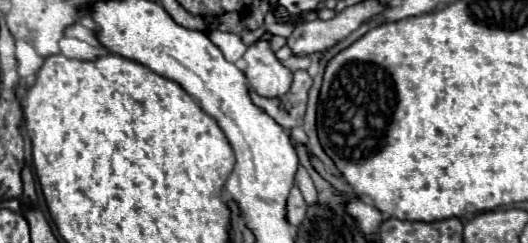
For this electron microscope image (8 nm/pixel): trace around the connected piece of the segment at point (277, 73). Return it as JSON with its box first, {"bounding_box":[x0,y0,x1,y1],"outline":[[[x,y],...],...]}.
{"bounding_box":[244,40,292,98],"outline":[[[258,40],[252,46],[248,46],[244,60],[248,62],[248,84],[260,96],[278,98],[290,90],[292,72],[280,64],[280,60],[270,50],[268,42]]]}

